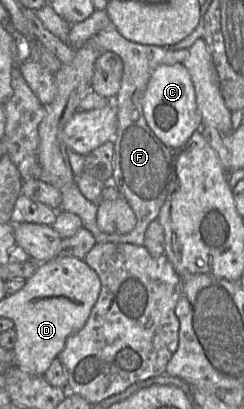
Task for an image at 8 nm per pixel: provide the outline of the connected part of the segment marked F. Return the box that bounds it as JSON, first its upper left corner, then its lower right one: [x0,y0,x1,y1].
[60,27,189,244]

